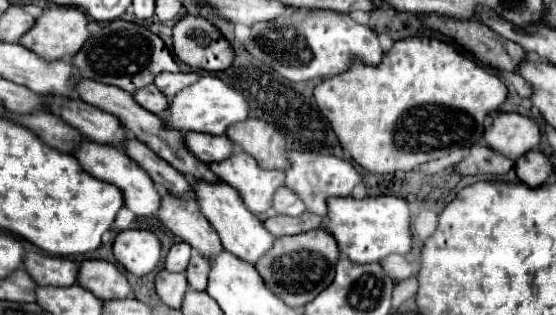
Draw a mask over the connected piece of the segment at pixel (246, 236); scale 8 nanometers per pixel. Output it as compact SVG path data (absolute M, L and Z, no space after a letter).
M195 179L191 181L191 191L193 191L193 197L197 199L199 203L199 209L201 213L207 217L207 221L211 223L211 227L217 231L223 247L237 255L239 259L245 259L247 263L255 265L259 257L265 255L265 251L271 249L275 237L263 227L263 223L245 207L245 203L241 201L239 193L227 185L227 183L197 183Z

